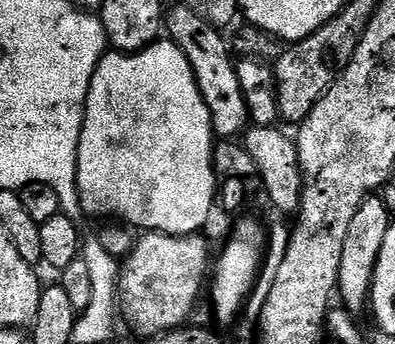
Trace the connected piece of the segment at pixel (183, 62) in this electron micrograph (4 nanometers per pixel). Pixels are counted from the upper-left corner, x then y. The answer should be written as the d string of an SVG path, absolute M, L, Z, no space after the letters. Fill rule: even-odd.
M161 38L141 52L106 51L91 78L77 151L77 189L82 213L86 217L114 216L114 221L145 232L196 235L208 222L217 199L214 147L210 111L203 102L190 62L177 44Z

